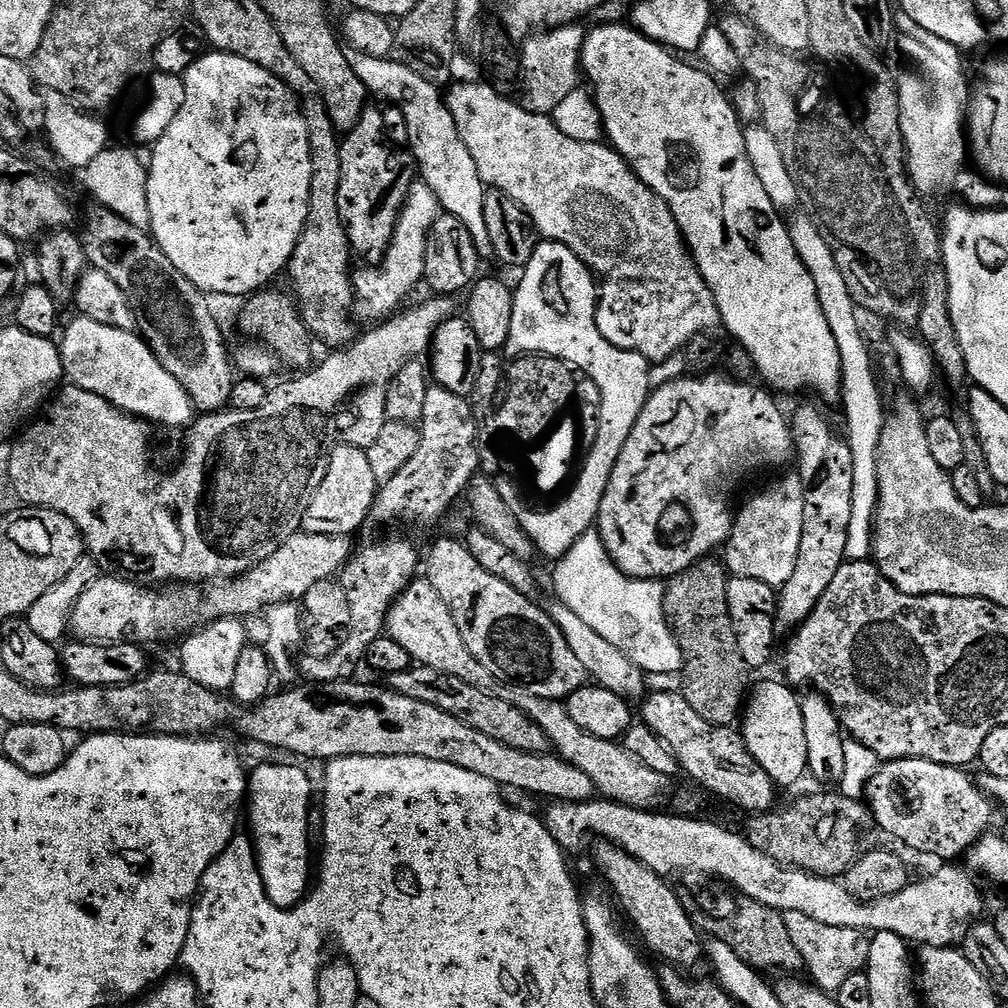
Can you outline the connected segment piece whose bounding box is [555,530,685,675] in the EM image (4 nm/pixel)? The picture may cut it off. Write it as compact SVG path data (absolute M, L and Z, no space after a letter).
M599 531L588 532L564 557L555 565L556 568L556 592L559 603L565 604L590 630L602 634L610 646L622 650L630 662L634 662L641 672L647 674L677 675L683 673L684 656L679 648L679 642L672 633L672 627L664 612L665 585L658 580L639 580L633 576L627 576L612 560L612 555L606 550L606 546Z

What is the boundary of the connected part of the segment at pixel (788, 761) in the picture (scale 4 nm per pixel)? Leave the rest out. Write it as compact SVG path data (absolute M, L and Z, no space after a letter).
M770 680L757 684L753 687L751 698L747 701L746 709L742 718L744 726L740 734L747 746L748 755L756 761L761 769L771 777L777 787L794 786L807 775L809 755L806 745L806 730L804 715L801 710L799 697L794 696L795 691L783 681L772 682Z

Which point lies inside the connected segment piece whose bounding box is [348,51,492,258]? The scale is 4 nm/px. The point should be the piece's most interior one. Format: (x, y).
(445, 165)

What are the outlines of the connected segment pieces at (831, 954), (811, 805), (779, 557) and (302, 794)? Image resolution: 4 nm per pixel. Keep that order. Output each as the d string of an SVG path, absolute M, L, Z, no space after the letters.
M786 912L784 921L790 939L794 941L794 946L798 946L798 954L802 954L806 972L812 975L811 983L821 992L834 994L853 974L867 969L870 958L869 933L846 926L826 926L826 922L814 922L814 918L804 912Z
M843 794L812 796L809 800L798 801L781 816L773 815L768 818L773 820L765 822L763 851L779 864L790 868L800 868L803 872L812 872L816 876L843 877L846 862L850 862L853 867L862 855L858 850L858 830L874 828L869 805L859 802L859 799L852 799Z
M796 474L786 477L777 488L768 488L761 496L754 497L741 512L739 509L732 526L732 537L726 545L727 571L732 576L755 578L757 582L766 582L766 586L777 590L783 588L786 582L790 582L790 574L794 574L794 566L798 566L798 546L802 546L803 509L804 481Z
M258 765L250 772L250 795L246 800L246 813L248 812L248 820L252 823L251 835L254 837L254 847L256 850L256 864L260 868L260 877L264 883L266 894L270 898L270 902L274 902L276 908L293 909L310 891L310 876L308 880L308 811L312 808L312 795L314 789L310 784L310 780L306 778L302 770L295 767L287 766L272 766L272 765Z

